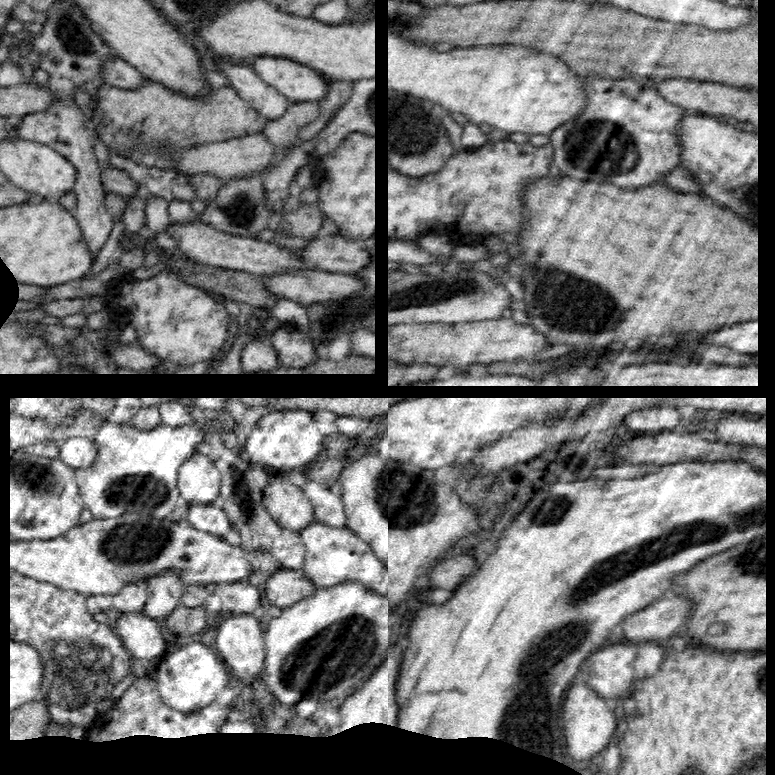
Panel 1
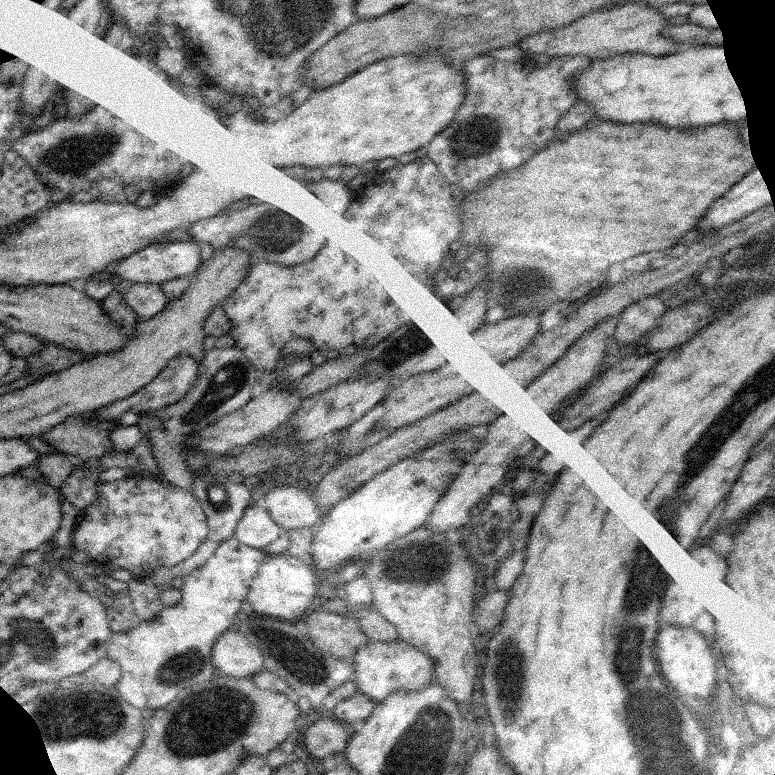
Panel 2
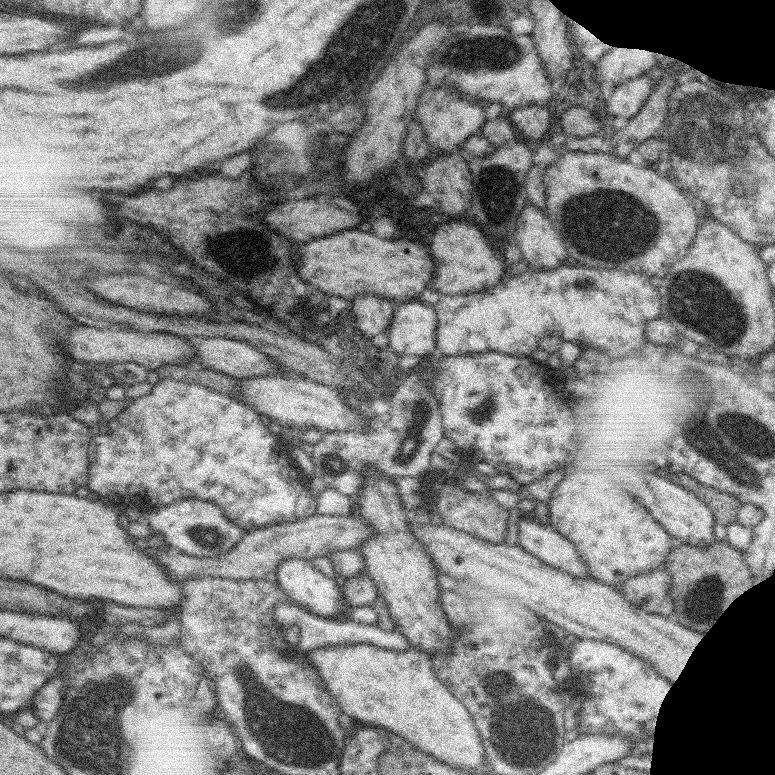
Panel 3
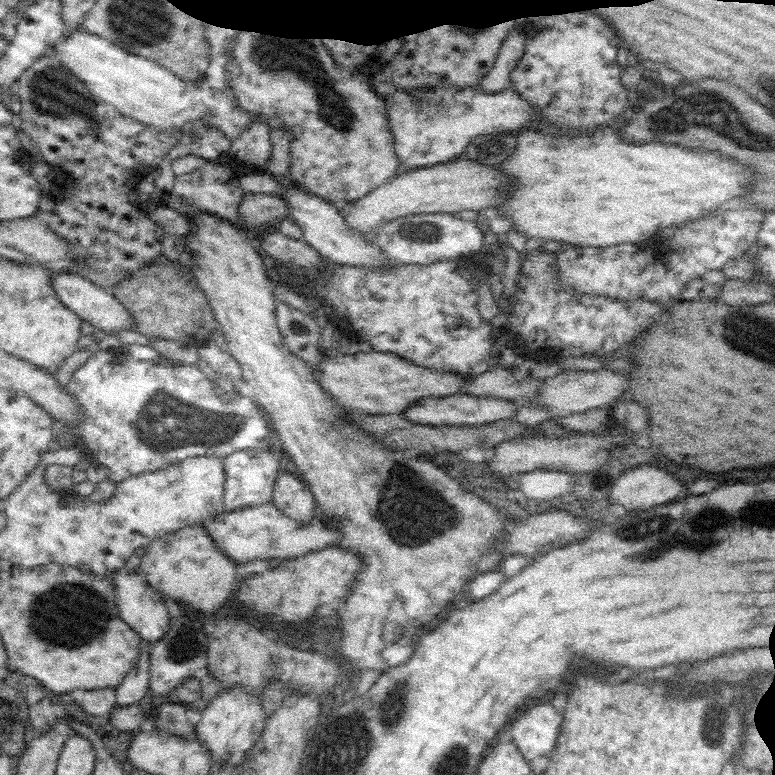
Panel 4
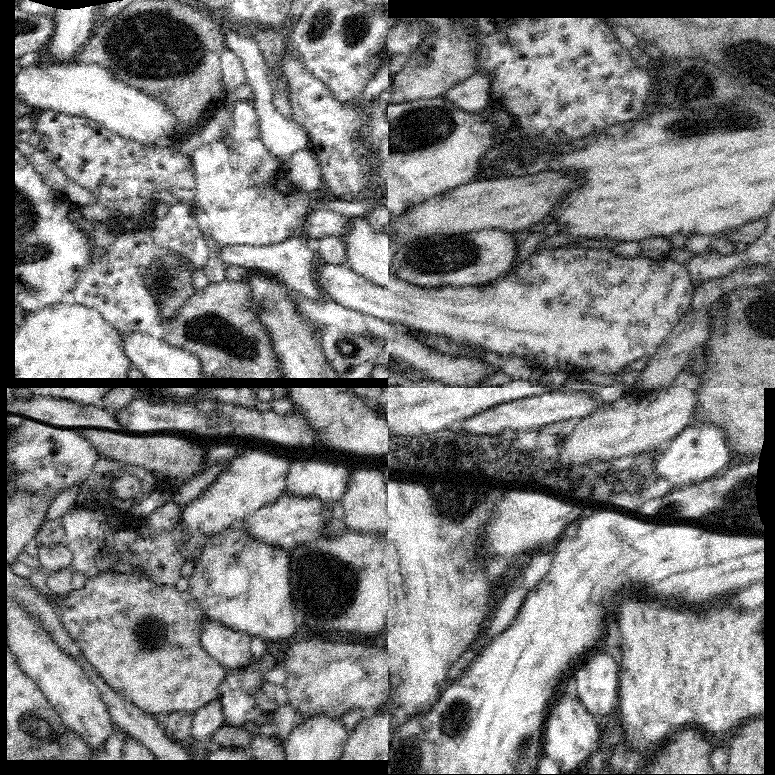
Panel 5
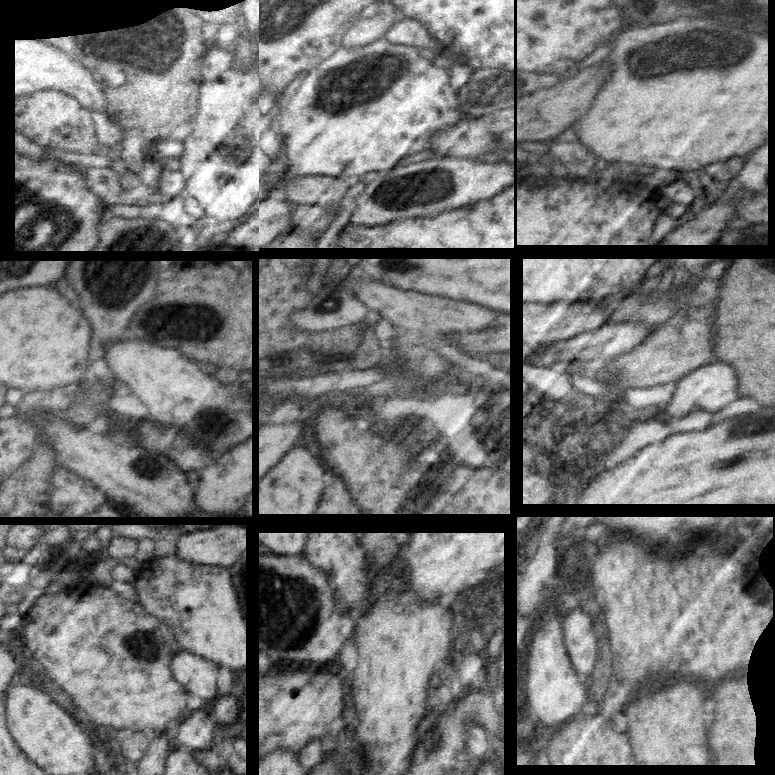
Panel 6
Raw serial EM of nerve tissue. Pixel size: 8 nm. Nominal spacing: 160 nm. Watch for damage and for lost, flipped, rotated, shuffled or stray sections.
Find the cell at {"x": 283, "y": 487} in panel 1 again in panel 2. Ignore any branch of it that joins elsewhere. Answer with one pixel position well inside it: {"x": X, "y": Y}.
{"x": 331, "y": 634}

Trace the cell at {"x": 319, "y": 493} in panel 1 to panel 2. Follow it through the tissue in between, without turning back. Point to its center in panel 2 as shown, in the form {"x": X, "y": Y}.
{"x": 377, "y": 628}

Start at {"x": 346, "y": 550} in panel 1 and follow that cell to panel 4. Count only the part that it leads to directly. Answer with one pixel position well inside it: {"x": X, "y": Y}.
{"x": 231, "y": 724}

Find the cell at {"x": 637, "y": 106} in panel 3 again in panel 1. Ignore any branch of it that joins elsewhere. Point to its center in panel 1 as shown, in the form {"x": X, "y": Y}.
{"x": 139, "y": 633}

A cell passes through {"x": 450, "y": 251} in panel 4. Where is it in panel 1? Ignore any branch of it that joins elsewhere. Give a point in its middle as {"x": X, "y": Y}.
{"x": 411, "y": 136}

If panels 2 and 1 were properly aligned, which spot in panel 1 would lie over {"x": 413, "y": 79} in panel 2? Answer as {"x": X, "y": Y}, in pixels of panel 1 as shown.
{"x": 579, "y": 71}

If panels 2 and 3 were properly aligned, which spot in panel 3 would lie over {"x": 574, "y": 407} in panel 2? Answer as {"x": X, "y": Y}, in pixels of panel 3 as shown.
{"x": 151, "y": 205}

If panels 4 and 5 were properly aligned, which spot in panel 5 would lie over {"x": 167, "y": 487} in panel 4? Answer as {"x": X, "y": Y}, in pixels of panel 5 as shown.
{"x": 225, "y": 484}

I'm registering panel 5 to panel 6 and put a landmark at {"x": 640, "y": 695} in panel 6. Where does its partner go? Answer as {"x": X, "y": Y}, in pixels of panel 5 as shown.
{"x": 652, "y": 723}

